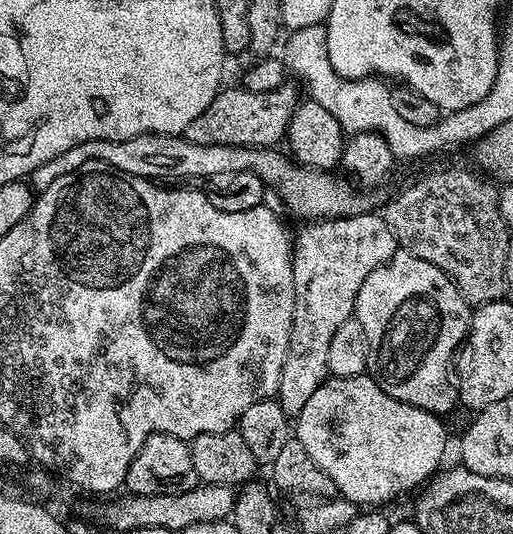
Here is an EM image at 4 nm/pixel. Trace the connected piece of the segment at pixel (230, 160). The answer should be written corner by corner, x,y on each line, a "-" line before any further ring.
146,133
130,137
124,141
90,141
77,143
69,147
57,159
49,159
49,163
41,163
31,172
29,181
36,190
42,191
53,183
53,179
61,179
61,175
69,175
69,171
77,171
77,167
90,161
100,161
112,165
117,171
125,171
129,175
148,179
167,179
163,177
200,177
206,179
213,175
222,175
225,171
249,171
263,180
264,186
279,192
281,200
288,209
303,219
330,219
333,217
352,217
358,213
368,212
372,208
370,192
354,193
343,186
338,172
326,169
308,169
300,165
286,152
278,153
275,147
252,147
249,145
202,145
187,140
183,135
169,133

